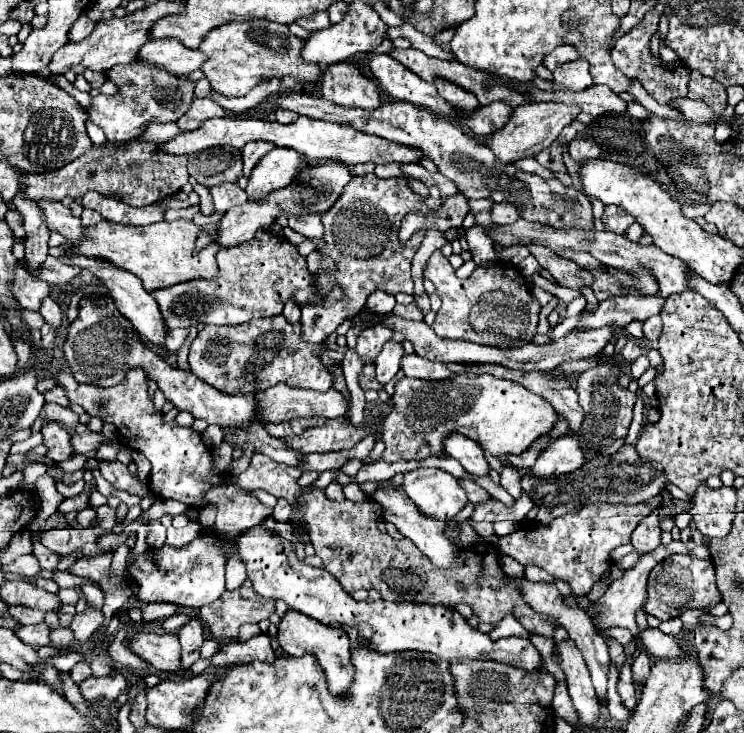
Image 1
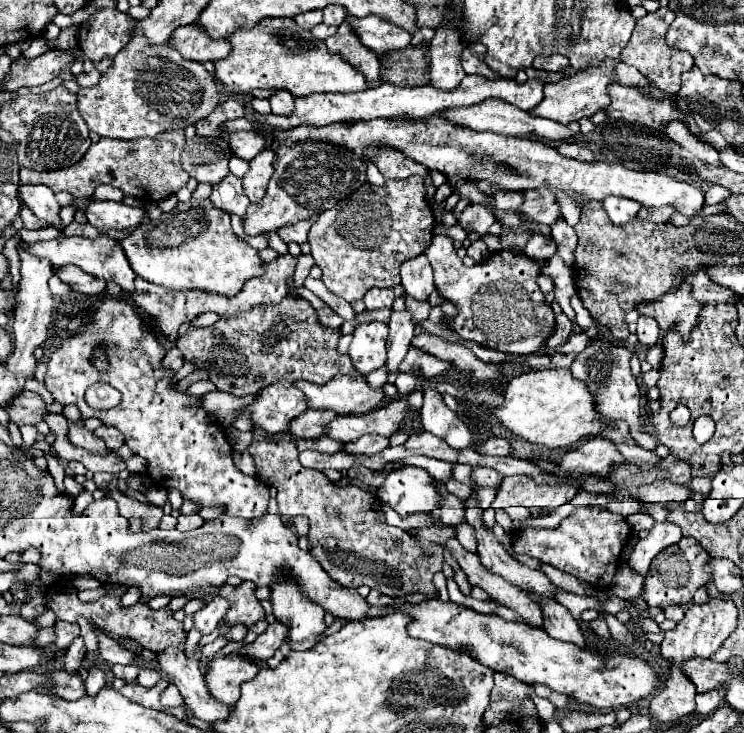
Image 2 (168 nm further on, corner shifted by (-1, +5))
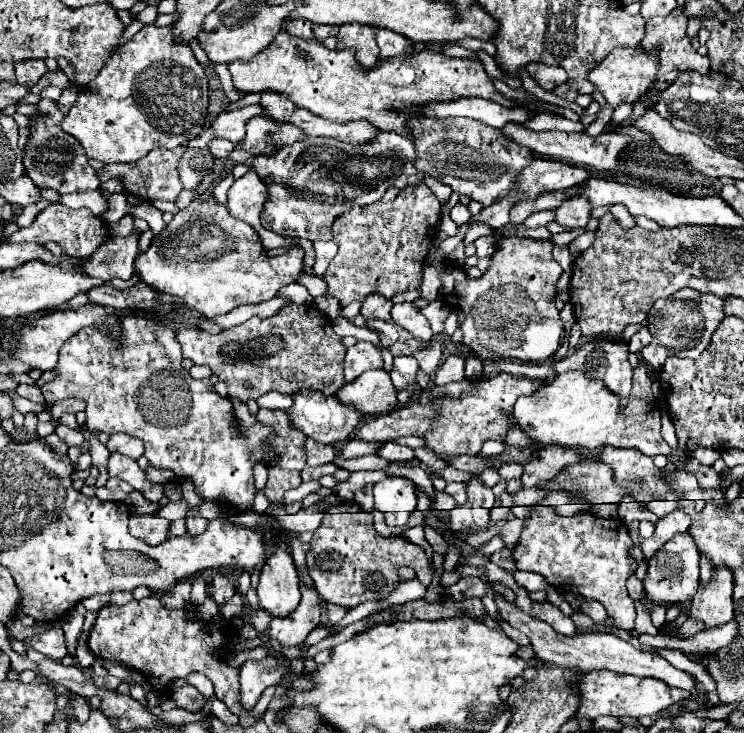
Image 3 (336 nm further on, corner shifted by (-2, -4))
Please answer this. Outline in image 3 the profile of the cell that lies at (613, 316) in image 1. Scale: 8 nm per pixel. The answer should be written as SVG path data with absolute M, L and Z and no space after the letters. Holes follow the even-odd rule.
M682 288L676 294L658 300L648 316L648 330L652 334L652 342L642 348L642 360L658 370L668 356L678 358L698 358L704 348L710 344L712 334L724 320L724 300L712 294L700 294L690 288Z

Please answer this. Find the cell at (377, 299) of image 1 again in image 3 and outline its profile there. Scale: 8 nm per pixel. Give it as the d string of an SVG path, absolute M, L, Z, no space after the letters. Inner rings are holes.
M374 292L374 294L370 294L370 296L362 302L360 314L362 314L364 318L390 320L390 308L392 308L392 300L384 298L380 292Z

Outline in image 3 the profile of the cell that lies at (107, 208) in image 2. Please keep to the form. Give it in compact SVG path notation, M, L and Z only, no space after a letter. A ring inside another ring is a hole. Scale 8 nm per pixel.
M126 214L118 224L112 224L112 226L110 226L110 238L116 238L116 236L128 236L132 230L134 230L132 216Z

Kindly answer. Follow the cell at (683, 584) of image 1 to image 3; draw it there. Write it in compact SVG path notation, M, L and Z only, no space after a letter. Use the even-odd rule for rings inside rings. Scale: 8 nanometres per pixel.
M682 532L674 536L674 540L668 540L650 560L648 560L648 572L644 578L644 588L648 592L648 600L654 604L676 604L676 602L688 602L692 600L694 592L698 590L698 578L700 578L700 552L694 544L692 536L688 532Z

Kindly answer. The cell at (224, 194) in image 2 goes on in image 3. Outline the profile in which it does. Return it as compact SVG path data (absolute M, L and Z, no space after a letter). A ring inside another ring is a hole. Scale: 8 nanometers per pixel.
M226 176L224 180L220 180L220 182L214 186L212 194L214 194L214 198L216 198L220 204L226 204L226 192L228 192L228 188L232 186L232 182L234 182L234 176Z

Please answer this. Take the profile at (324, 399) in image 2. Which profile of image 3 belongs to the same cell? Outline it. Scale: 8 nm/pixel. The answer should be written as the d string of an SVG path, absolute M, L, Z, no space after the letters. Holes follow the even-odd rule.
M370 370L358 376L354 382L342 386L336 398L344 404L352 404L366 416L376 416L398 408L396 394L398 390L392 386L386 370Z

